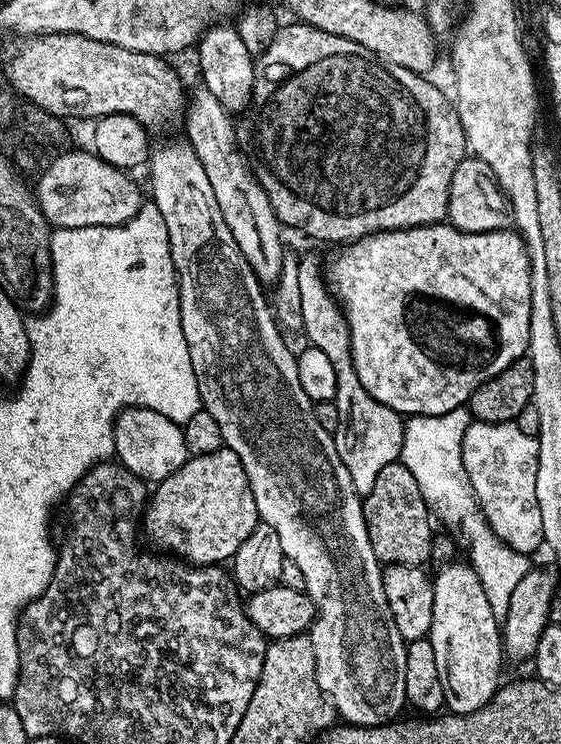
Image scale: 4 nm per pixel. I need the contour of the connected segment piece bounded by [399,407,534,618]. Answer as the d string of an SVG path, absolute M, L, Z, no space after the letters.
M467 407L455 408L441 416L407 417L404 420L404 441L399 463L404 464L410 474L414 474L414 482L418 482L418 490L422 490L422 498L429 513L439 523L441 520L445 524L441 525L456 541L457 549L464 551L465 548L468 551L468 567L474 570L474 574L478 574L478 582L482 582L482 590L486 590L490 610L494 610L497 618L502 618L508 613L514 586L526 578L534 564L528 561L531 559L525 553L515 552L501 542L476 502L472 483L462 462L462 438L473 423Z

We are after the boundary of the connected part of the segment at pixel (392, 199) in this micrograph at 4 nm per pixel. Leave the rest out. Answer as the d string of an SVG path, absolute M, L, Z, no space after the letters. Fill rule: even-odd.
M291 22L277 27L274 42L265 52L259 53L255 61L256 77L252 102L247 109L248 120L239 121L236 139L251 169L256 173L256 181L266 190L270 206L285 229L297 228L316 240L329 240L335 246L343 246L353 240L362 240L378 232L393 232L399 228L421 228L427 224L439 224L448 215L450 202L450 182L454 170L466 159L466 141L464 127L458 118L453 101L436 84L428 81L427 75L411 72L402 66L394 66L385 60L379 60L366 46L350 42L350 38L338 38L338 34L326 34L303 22Z

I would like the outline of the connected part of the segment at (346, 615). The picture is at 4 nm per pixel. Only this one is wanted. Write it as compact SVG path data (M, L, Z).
M187 142L164 144L157 152L155 149L151 153L151 168L152 196L150 196L150 200L162 214L162 222L166 222L166 234L170 242L172 265L176 271L176 283L180 285L182 334L186 338L186 346L190 350L190 362L194 366L194 374L200 391L200 402L203 411L208 412L210 418L214 418L214 422L218 422L218 430L222 430L224 447L234 450L238 454L238 458L242 458L242 466L246 470L246 478L250 482L250 490L254 494L254 502L258 506L261 521L275 530L278 534L278 542L282 542L285 560L293 560L301 570L302 577L305 578L304 591L308 593L308 597L312 599L316 607L316 621L311 626L310 635L316 655L318 686L324 691L328 703L336 709L337 717L343 723L357 724L360 728L377 728L380 724L395 721L396 715L406 708L406 641L402 638L402 634L398 634L398 626L394 626L394 618L390 614L390 606L386 602L384 573L380 560L372 549L370 534L366 530L361 493L354 490L350 470L346 470L346 466L338 454L334 436L327 433L318 424L316 405L310 398L306 398L306 390L302 390L301 384L298 383L297 353L288 349L288 344L284 341L283 336L285 333L274 315L273 305L270 303L269 297L268 300L264 297L263 290L265 289L262 287L262 283L243 256L229 226L226 226L226 220L222 218L222 210L218 210L218 201L214 198L210 178L206 178L206 170L202 170L202 162L198 162L198 154Z

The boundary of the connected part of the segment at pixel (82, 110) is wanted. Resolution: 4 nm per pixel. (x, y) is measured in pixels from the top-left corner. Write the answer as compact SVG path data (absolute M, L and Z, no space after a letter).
M48 33L45 36L33 36L23 41L24 45L13 54L4 68L4 76L12 83L11 91L17 97L25 96L32 104L37 104L41 113L65 118L77 116L80 120L95 122L102 116L113 116L120 112L124 116L133 116L138 123L148 126L151 120L172 120L181 115L186 104L186 88L176 77L176 72L167 64L163 55L139 53L122 49L110 42L95 41L76 33Z

